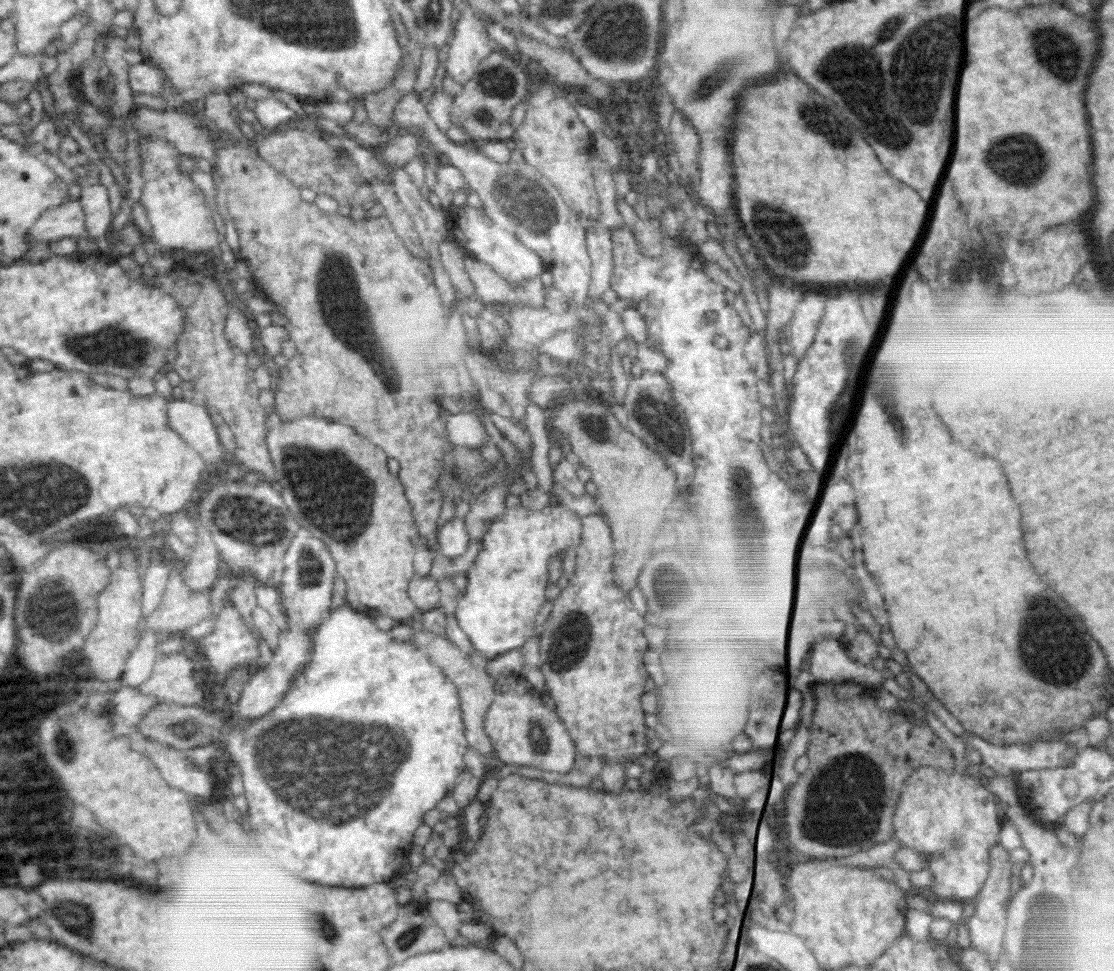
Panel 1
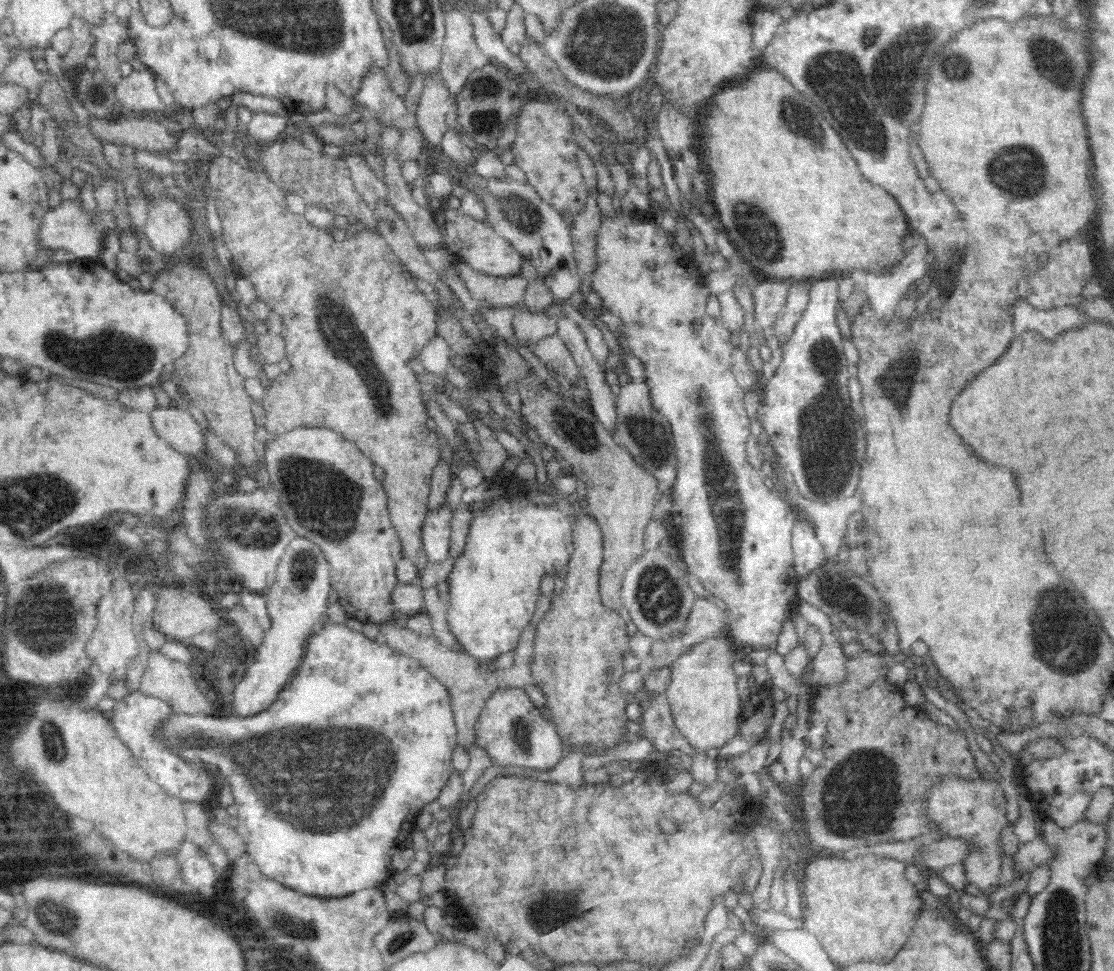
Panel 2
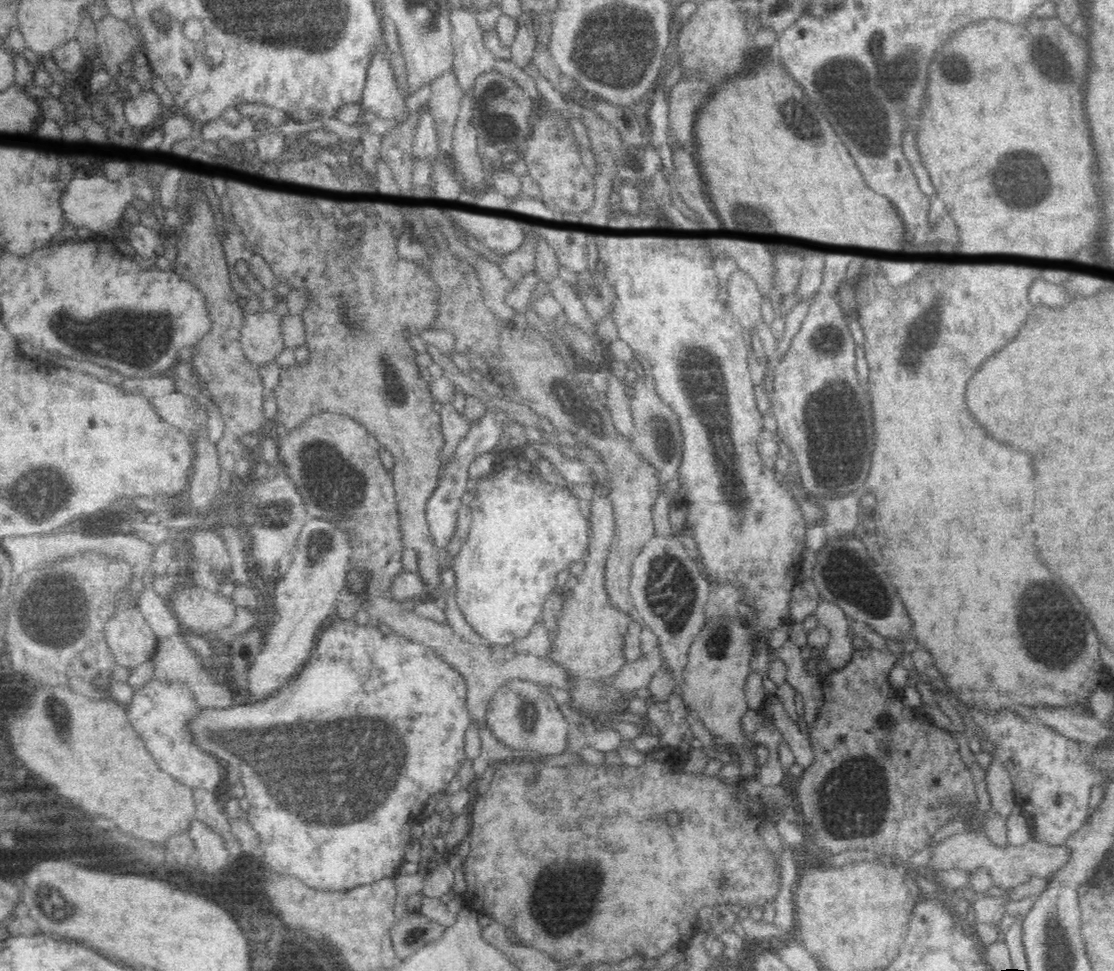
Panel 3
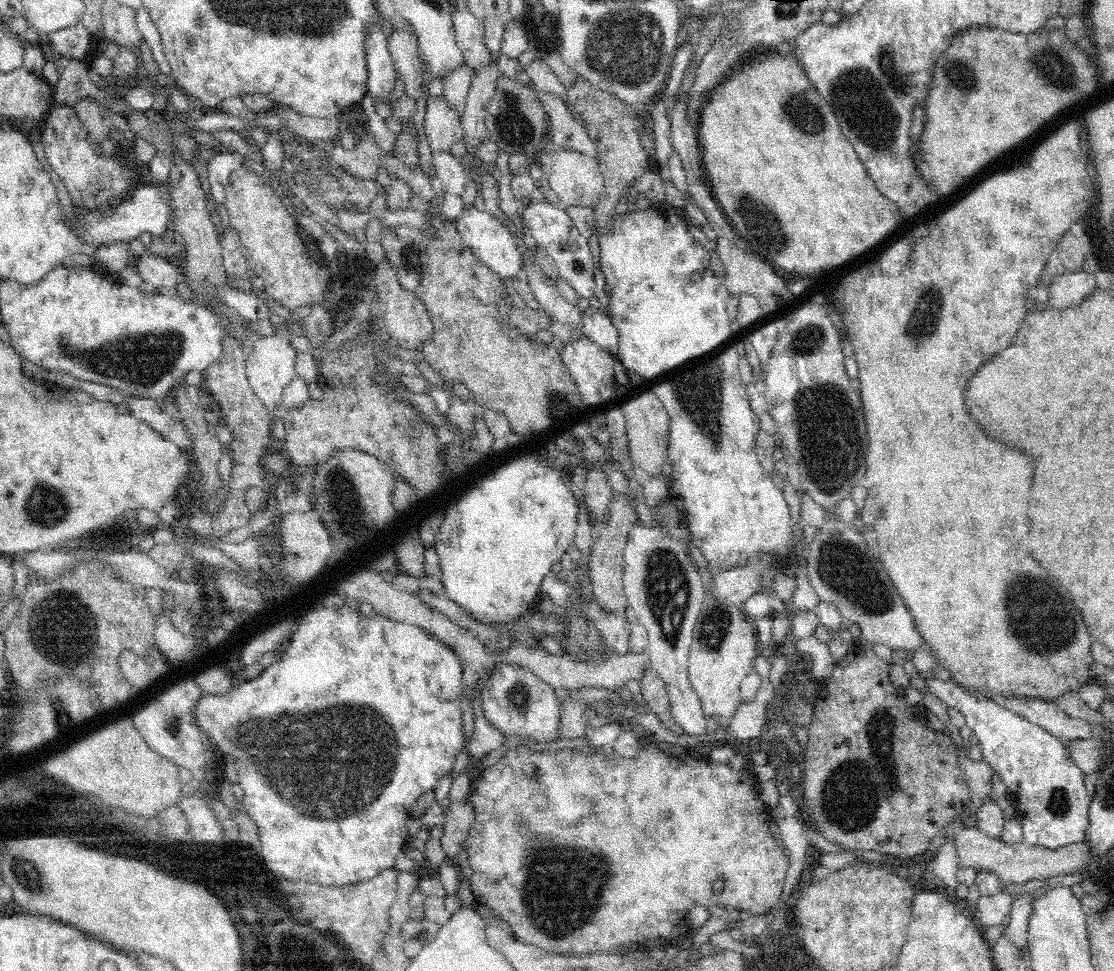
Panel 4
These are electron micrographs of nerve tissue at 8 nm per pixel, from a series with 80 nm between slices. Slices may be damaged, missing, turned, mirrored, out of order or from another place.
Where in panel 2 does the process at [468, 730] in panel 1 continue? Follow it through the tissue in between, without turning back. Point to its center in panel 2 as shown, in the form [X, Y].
[468, 685]

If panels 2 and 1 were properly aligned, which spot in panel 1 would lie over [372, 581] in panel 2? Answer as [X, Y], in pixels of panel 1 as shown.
[385, 575]

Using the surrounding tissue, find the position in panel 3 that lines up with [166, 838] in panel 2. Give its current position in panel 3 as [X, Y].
[174, 829]

